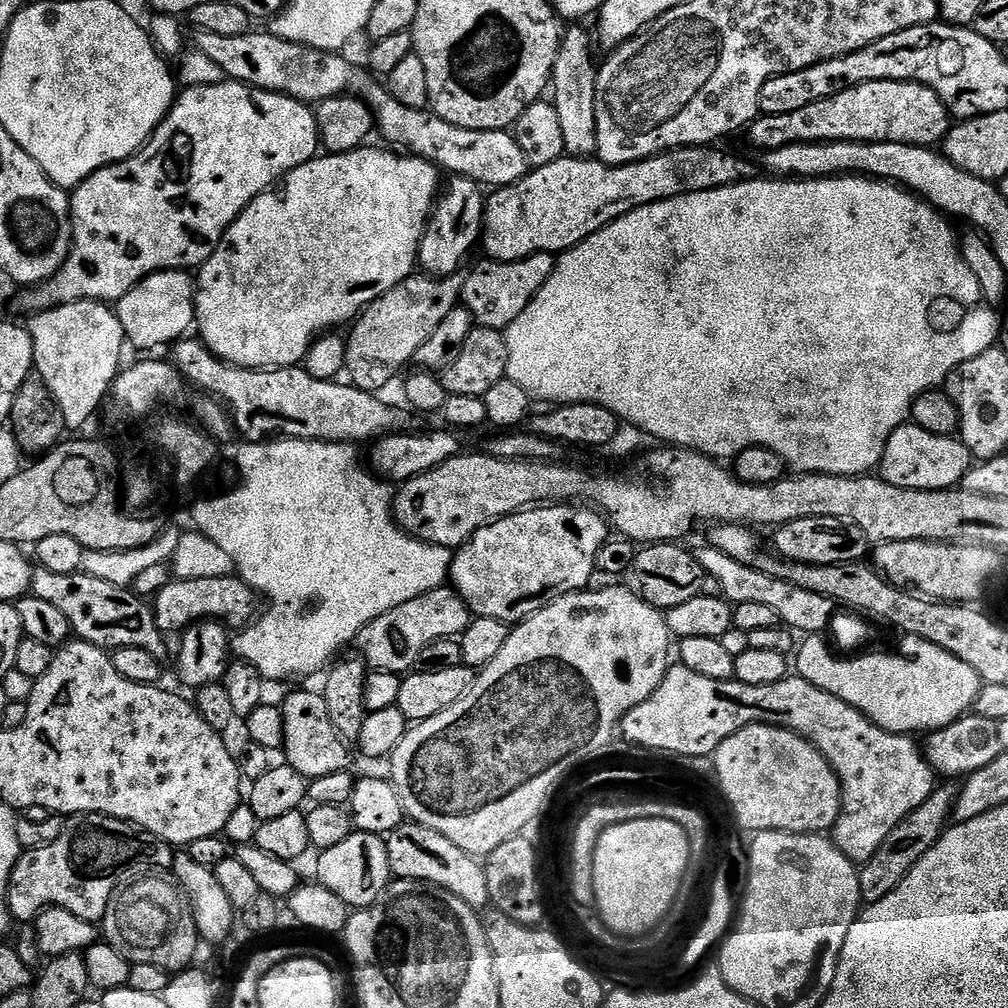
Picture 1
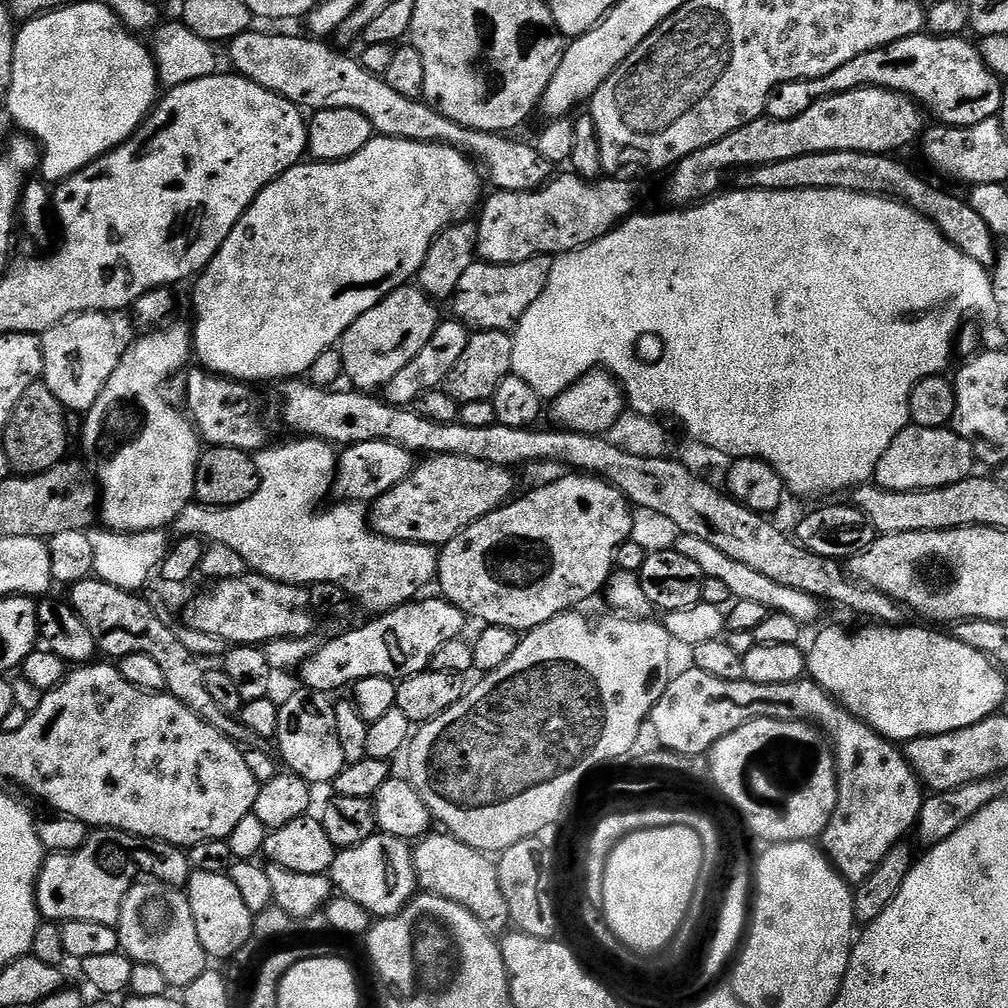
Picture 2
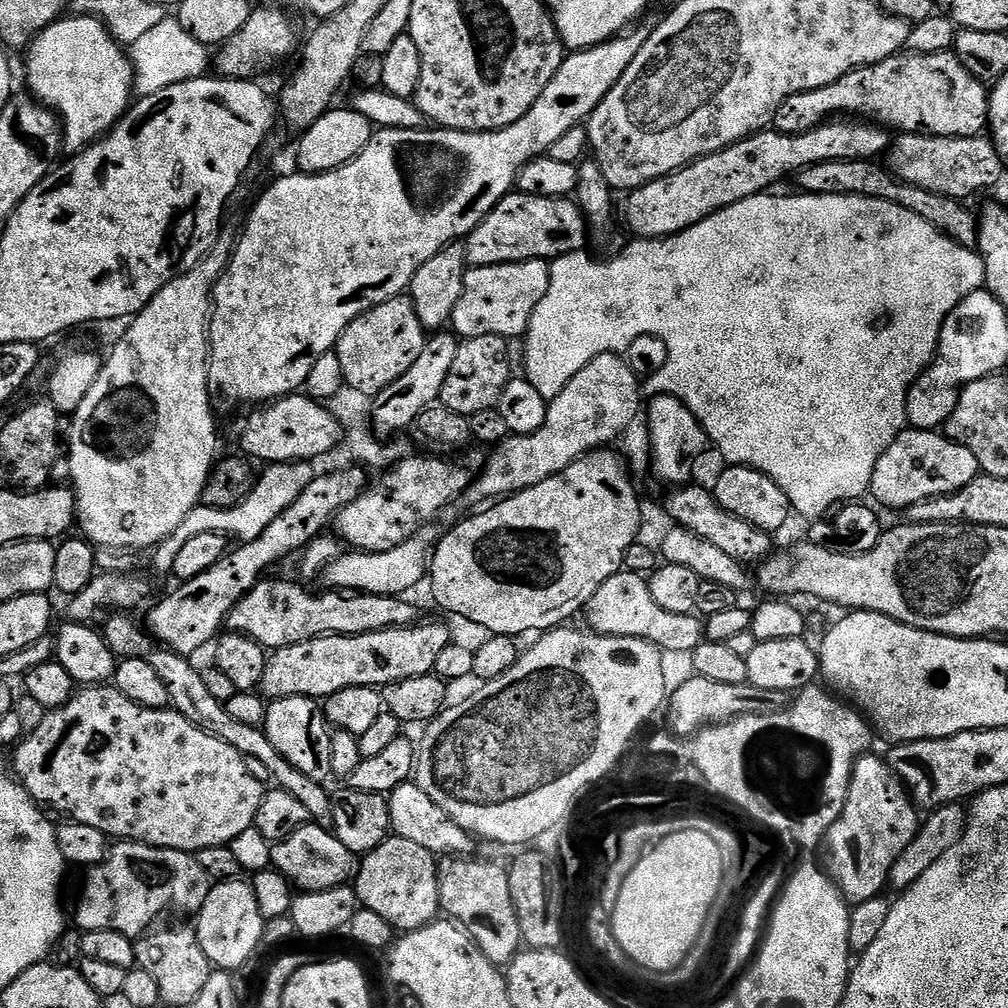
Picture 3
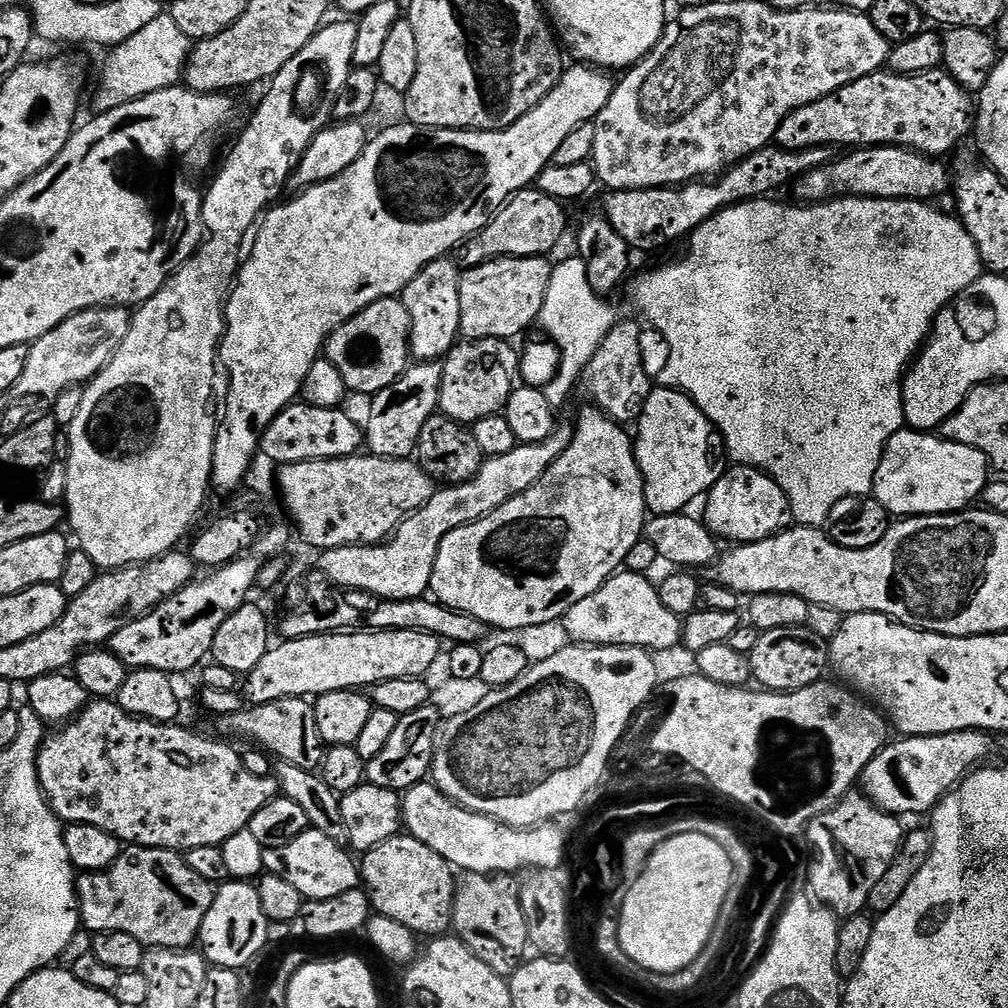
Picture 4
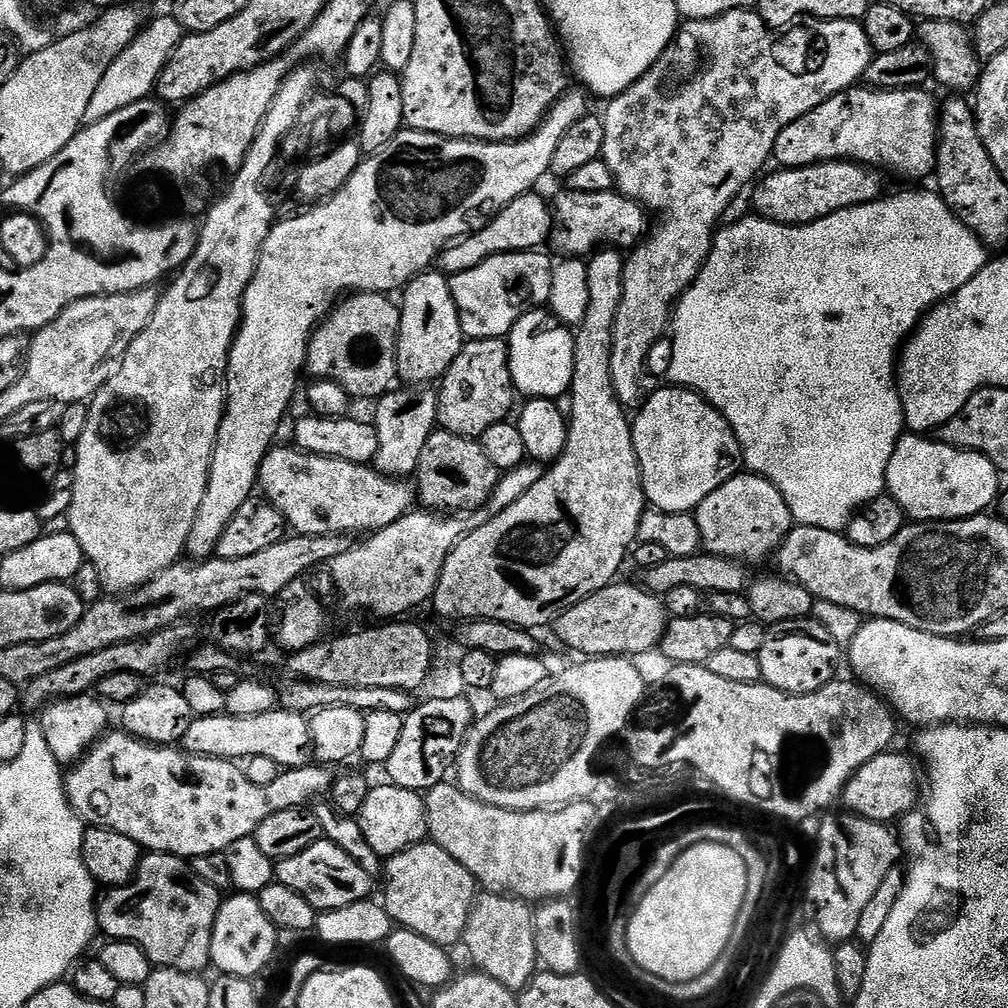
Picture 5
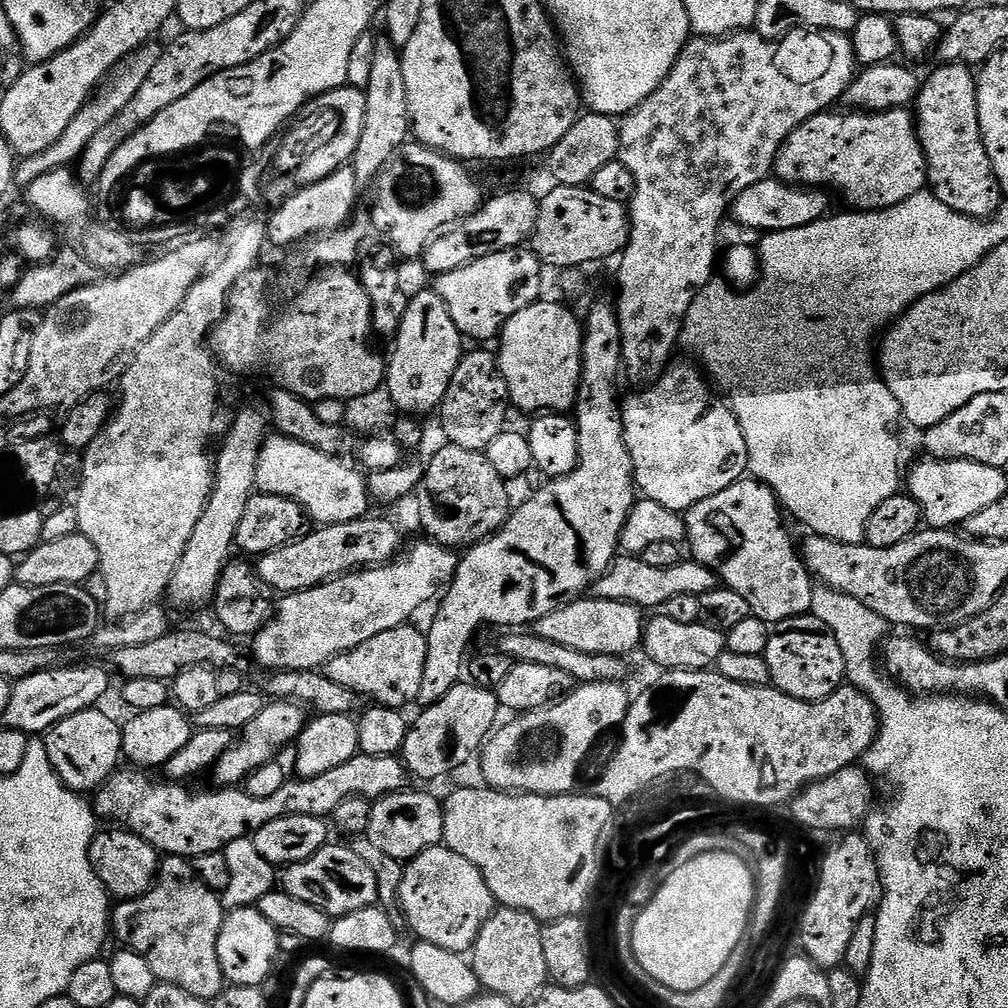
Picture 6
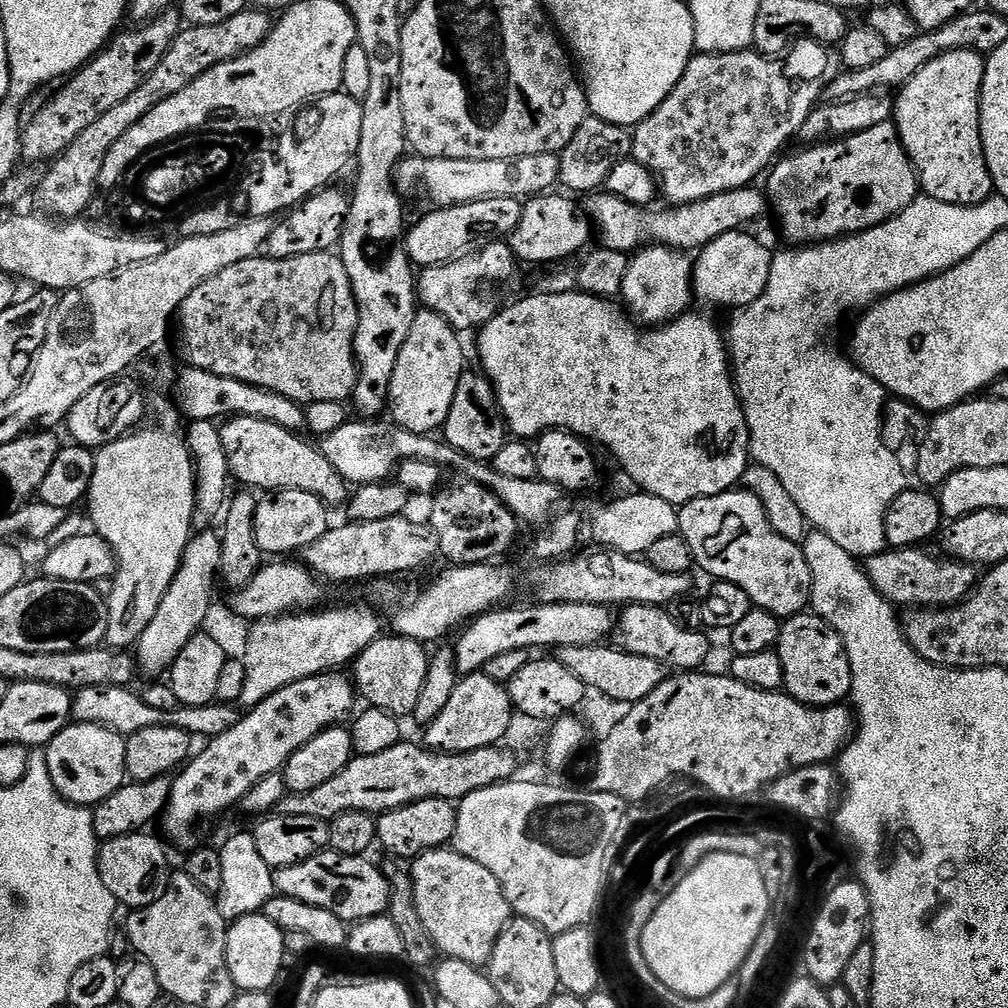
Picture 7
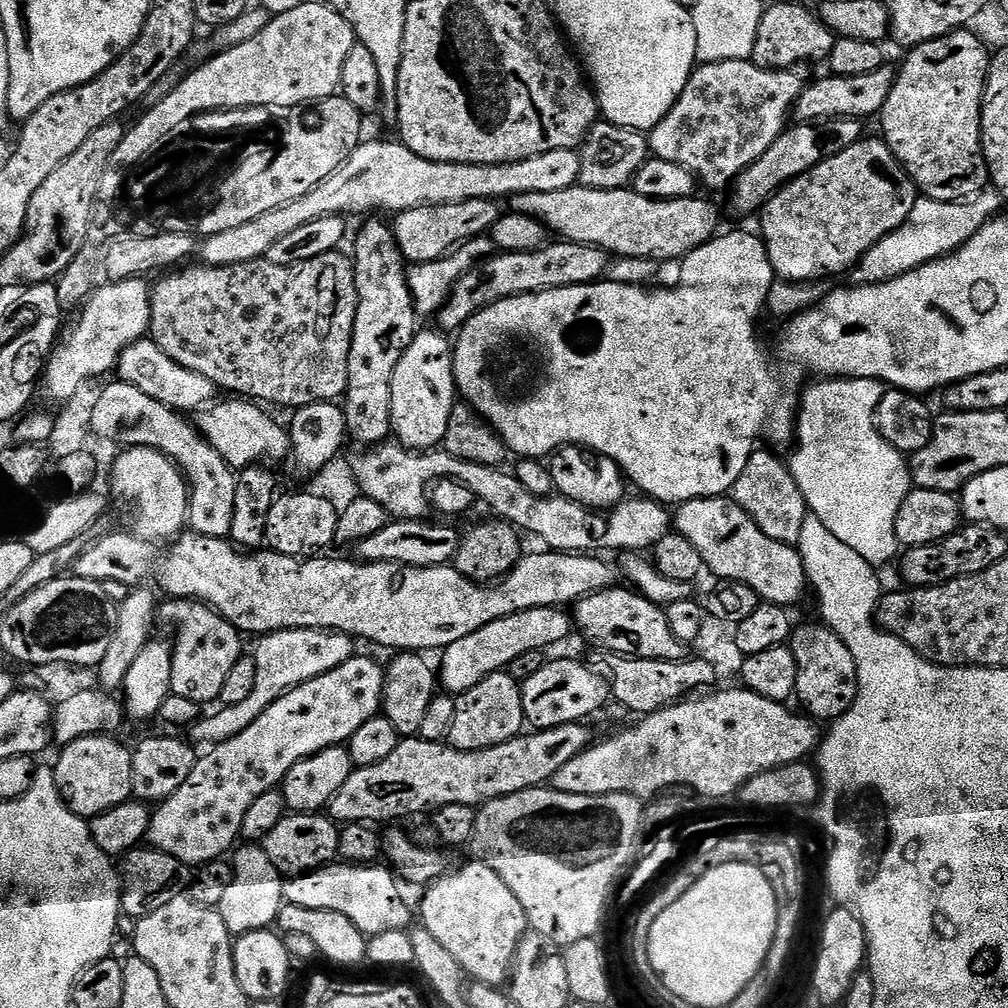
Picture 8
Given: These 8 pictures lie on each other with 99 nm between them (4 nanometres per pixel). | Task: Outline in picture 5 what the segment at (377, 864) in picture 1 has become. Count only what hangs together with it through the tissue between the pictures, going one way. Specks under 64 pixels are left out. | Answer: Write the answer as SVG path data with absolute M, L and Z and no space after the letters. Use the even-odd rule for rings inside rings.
M425 842L387 857L382 868L382 903L393 925L408 928L414 934L441 946L461 943L472 905L478 899L476 879L442 846Z

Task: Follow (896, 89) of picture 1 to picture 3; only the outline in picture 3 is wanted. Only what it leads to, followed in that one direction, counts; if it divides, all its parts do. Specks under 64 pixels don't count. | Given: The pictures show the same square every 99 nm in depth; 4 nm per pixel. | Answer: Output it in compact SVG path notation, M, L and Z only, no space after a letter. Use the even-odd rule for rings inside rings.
M833 118L806 130L806 134L782 134L775 130L755 132L720 152L698 158L677 172L666 174L641 188L631 189L624 204L624 220L633 237L661 240L710 218L734 202L767 193L779 180L795 177L806 166L835 160L876 160L890 147L889 129L863 118Z

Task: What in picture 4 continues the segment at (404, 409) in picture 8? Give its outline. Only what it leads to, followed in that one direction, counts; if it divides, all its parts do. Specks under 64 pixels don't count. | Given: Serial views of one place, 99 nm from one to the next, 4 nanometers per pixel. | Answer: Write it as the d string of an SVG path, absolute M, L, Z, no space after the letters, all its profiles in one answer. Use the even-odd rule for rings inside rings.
M455 259L430 262L404 288L402 299L412 319L410 352L420 362L440 362L461 339L460 278L462 268ZM453 260L453 261L452 261Z

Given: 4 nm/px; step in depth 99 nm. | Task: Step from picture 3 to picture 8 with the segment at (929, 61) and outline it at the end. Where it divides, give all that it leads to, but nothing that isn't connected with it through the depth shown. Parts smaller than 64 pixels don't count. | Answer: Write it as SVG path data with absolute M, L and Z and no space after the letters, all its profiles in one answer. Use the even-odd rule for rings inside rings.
M862 139L850 146L850 150L842 150L842 154L818 162L814 170L794 178L766 202L758 216L758 232L768 251L767 263L784 282L820 282L823 276L847 273L867 254L870 246L898 230L898 226L910 218L910 210L914 210L917 199L916 183L908 177L908 171L900 165L883 139Z

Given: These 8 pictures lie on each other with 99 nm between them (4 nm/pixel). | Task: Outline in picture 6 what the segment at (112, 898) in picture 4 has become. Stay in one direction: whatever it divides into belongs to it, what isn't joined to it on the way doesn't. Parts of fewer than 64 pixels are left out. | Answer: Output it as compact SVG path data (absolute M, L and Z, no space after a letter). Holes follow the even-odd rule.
M164 856L152 889L138 900L117 903L111 909L110 928L114 936L124 940L128 936L128 920L132 920L131 951L150 962L157 981L173 984L186 990L186 994L194 994L194 998L211 1002L226 987L224 971L218 962L218 936L225 915L221 897L198 878L191 859Z

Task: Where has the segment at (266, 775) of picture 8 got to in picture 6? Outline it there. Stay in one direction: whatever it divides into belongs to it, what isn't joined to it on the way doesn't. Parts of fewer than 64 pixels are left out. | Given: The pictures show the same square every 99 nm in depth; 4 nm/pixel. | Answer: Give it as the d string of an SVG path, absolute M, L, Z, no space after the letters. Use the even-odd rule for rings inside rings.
M272 700L265 703L262 714L246 726L233 743L231 748L218 758L216 767L211 769L210 776L213 776L220 786L240 786L248 779L252 772L257 772L264 764L271 764L277 759L276 756L284 747L291 745L300 737L300 732L306 723L305 709L299 704L291 704L285 700Z

